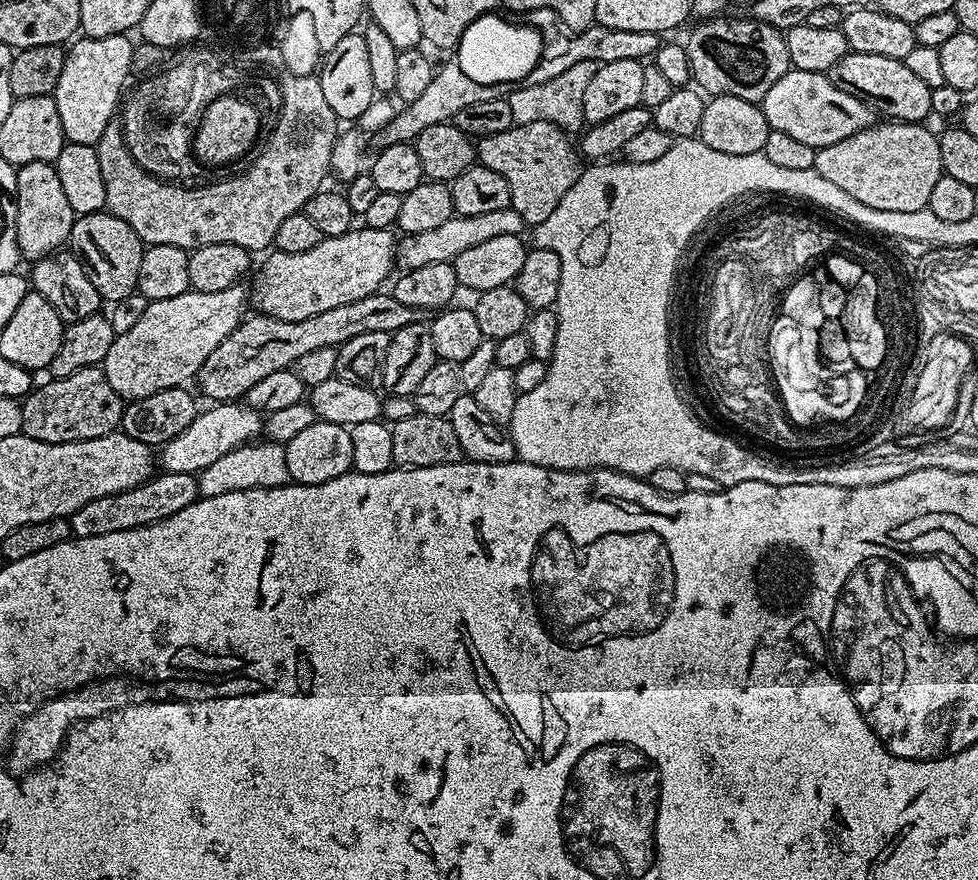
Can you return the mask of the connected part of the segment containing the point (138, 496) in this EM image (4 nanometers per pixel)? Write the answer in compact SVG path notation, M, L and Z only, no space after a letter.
M161 471L130 490L106 494L106 498L94 498L94 502L86 502L86 506L82 506L70 517L72 535L94 538L102 534L118 534L118 530L141 528L162 518L170 518L170 514L178 514L178 510L186 510L186 506L200 497L199 482L193 473Z

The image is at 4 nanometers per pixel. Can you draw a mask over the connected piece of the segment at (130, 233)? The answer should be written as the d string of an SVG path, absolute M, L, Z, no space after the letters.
M107 210L76 216L72 221L70 248L79 258L90 282L94 282L101 301L115 302L137 291L146 245L130 225L122 222L122 218Z

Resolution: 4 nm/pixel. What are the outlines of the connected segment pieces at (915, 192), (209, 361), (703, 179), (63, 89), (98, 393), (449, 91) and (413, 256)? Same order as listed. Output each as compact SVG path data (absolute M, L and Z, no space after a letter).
M920 122L873 123L872 127L864 128L850 138L842 138L842 142L834 142L834 146L817 148L815 170L818 174L822 174L822 178L834 182L834 186L846 190L850 198L858 198L862 206L870 206L874 210L898 210L899 212L922 210L927 208L930 193L934 191L934 185L938 183L938 178L944 171L937 133L935 131L932 133L930 129L924 127L928 126Z
M381 290L370 294L366 298L358 298L358 302L346 302L346 306L334 306L334 310L326 310L323 314L314 314L314 318L302 318L302 322L282 322L273 316L252 314L247 317L234 331L216 347L214 354L202 362L202 366L196 372L195 383L200 383L201 397L209 396L212 402L236 402L244 398L252 386L264 378L274 374L275 371L291 369L310 350L322 350L323 348L339 349L340 345L350 342L350 338L358 338L358 334L367 332L393 333L402 326L410 326L421 319L421 309L411 308L408 304L398 302L398 298L387 290Z
M698 138L687 140L676 140L662 158L654 162L645 164L629 164L619 162L600 162L595 166L585 167L580 173L578 182L566 190L566 198L558 202L554 214L546 218L546 222L535 225L537 248L552 248L554 254L558 254L558 262L562 262L562 282L558 282L558 298L555 302L556 317L558 318L558 338L554 342L554 354L551 360L547 361L548 373L542 382L535 386L534 390L521 392L516 397L514 414L508 419L506 431L512 437L512 444L516 447L516 455L526 464L542 466L543 468L553 468L554 470L566 470L567 472L583 472L594 468L609 468L615 472L621 472L627 476L646 478L654 470L661 466L674 466L682 470L685 474L697 472L700 476L705 476L708 480L713 480L713 485L727 486L738 482L770 482L774 486L790 486L791 484L821 484L822 486L846 486L847 488L857 488L858 486L872 486L880 483L882 473L874 465L876 463L860 462L855 465L856 470L842 470L846 472L830 472L831 465L826 462L815 466L808 466L805 472L791 472L791 463L771 464L768 460L763 460L756 452L751 452L748 448L743 448L736 440L731 440L728 436L723 436L720 432L715 432L712 426L692 420L684 407L681 407L680 400L677 400L676 392L673 391L672 383L669 383L669 375L666 371L668 359L665 359L665 316L668 316L668 292L672 292L672 270L676 268L676 256L680 256L680 248L684 248L684 241L689 233L696 228L696 224L704 219L716 208L721 201L727 200L737 192L744 189L754 188L754 178L756 178L756 164L768 164L770 158L766 158L759 152L754 154L722 154L719 150L710 150Z
M127 35L107 36L106 38L80 38L67 49L64 65L62 66L62 78L58 78L58 86L54 93L54 99L58 106L58 118L62 118L62 130L64 138L70 144L90 144L95 146L102 138L106 126L110 126L112 120L117 119L116 107L121 107L122 97L125 95L124 83L132 71L133 41L128 41Z
M103 367L78 370L61 380L49 379L48 384L33 387L22 400L22 433L38 442L61 444L102 438L120 428L126 407L114 386L106 382Z
M455 62L444 64L441 68L439 65L433 71L432 81L430 86L426 86L426 91L419 98L414 98L414 102L404 104L401 112L396 112L385 125L382 131L383 143L406 144L415 141L416 136L422 134L422 130L426 127L434 123L449 123L458 114L458 110L462 110L465 106L474 106L474 102L490 102L490 98L501 98L505 92L503 84L483 85L466 78Z
M507 208L506 210L493 210L486 214L474 214L473 216L452 215L450 222L438 226L434 230L425 230L423 234L407 234L399 241L396 249L395 263L401 264L401 269L411 270L418 266L430 266L430 262L451 262L456 259L462 250L468 250L470 246L478 246L481 242L487 242L489 238L498 238L501 234L514 234L520 236L525 231L524 219L518 214L518 210Z

